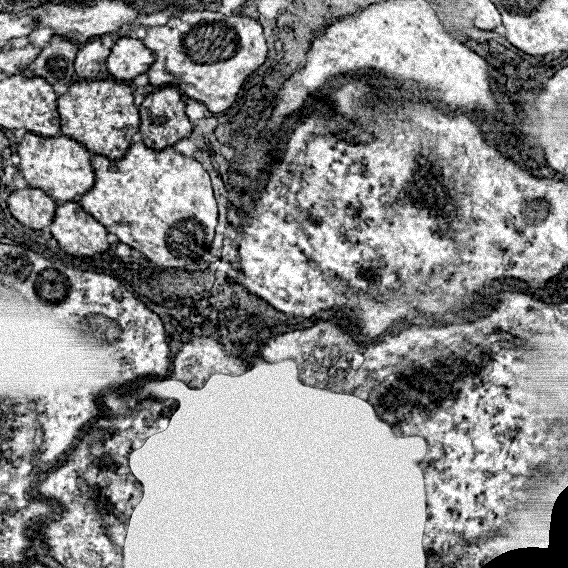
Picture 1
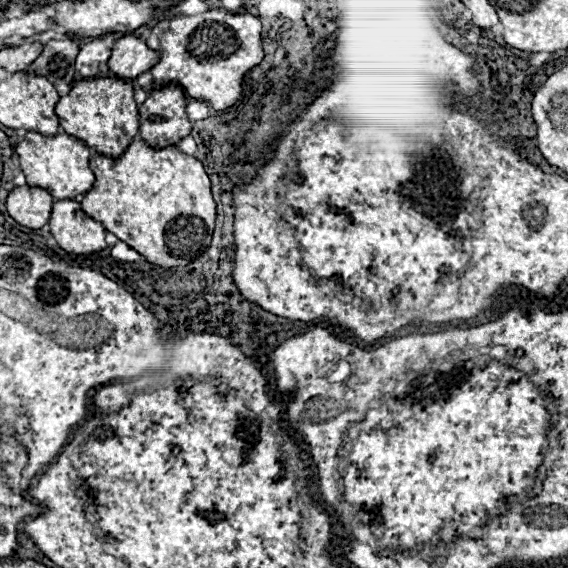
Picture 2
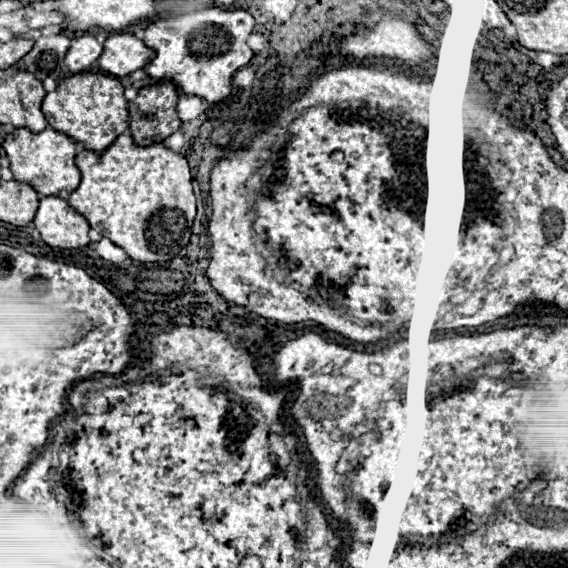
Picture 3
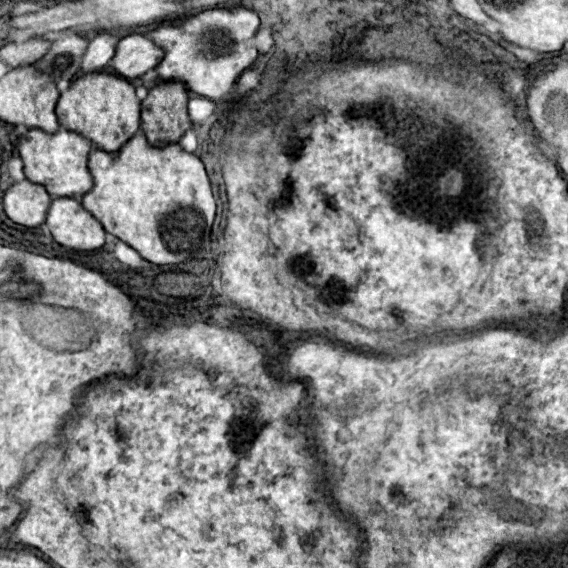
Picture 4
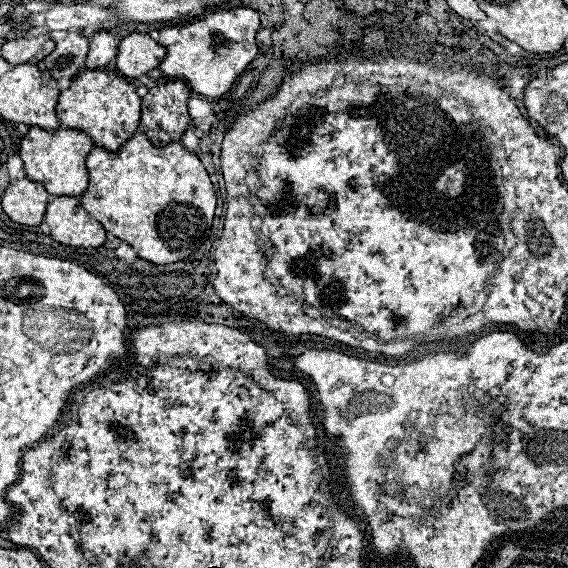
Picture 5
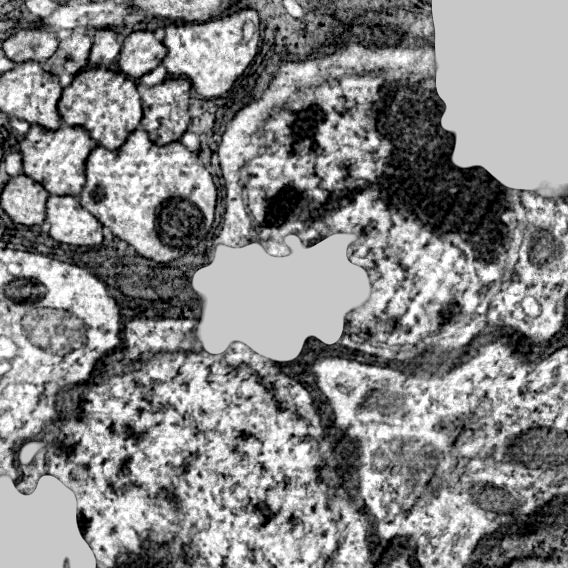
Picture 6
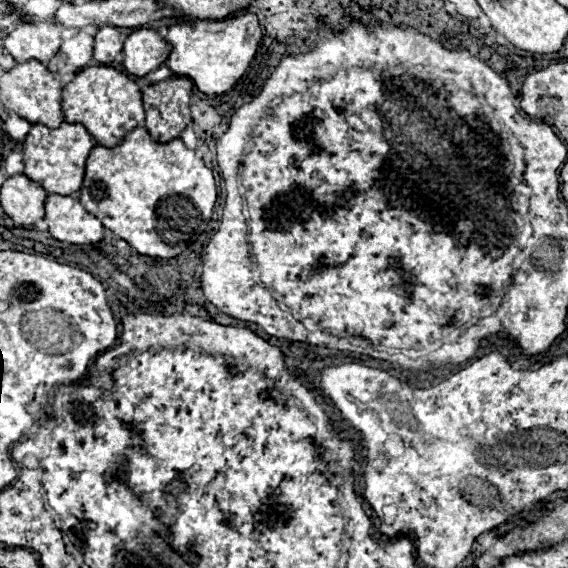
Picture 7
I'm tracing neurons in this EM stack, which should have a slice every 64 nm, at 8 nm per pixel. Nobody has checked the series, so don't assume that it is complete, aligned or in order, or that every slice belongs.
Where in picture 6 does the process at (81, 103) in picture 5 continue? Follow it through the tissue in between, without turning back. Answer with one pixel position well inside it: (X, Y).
(109, 107)

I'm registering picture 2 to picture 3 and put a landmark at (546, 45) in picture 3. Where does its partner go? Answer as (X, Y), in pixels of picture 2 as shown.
(531, 42)

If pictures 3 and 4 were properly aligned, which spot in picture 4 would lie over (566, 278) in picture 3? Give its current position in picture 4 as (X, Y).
(550, 275)

